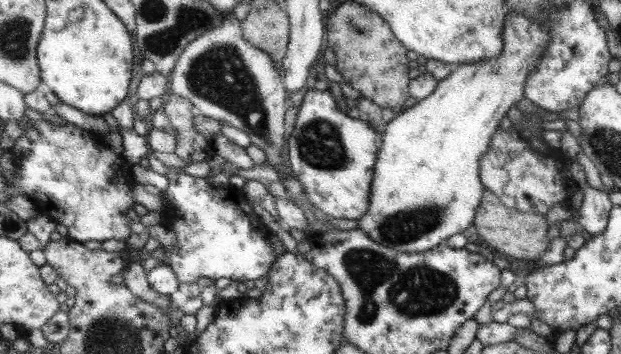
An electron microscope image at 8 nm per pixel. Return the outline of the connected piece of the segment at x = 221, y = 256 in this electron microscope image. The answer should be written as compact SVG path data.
M167 167L165 176L168 185L163 191L165 205L160 213L161 222L170 231L174 231L176 249L167 248L160 244L160 251L164 253L164 257L159 263L167 265L173 271L179 284L195 283L200 277L208 277L212 280L226 277L226 279L237 283L240 281L256 281L256 279L267 274L278 254L282 252L275 254L272 251L272 247L268 243L271 233L258 220L258 216L254 214L252 206L240 189L232 188L230 185L215 188L208 184L205 178L193 177L178 168Z

